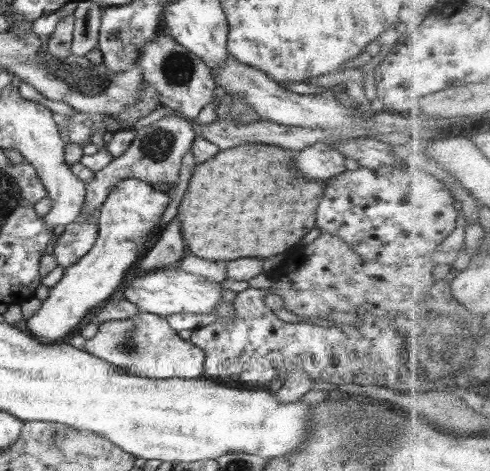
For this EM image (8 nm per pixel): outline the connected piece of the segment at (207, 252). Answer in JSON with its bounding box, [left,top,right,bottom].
[177,144,326,263]

